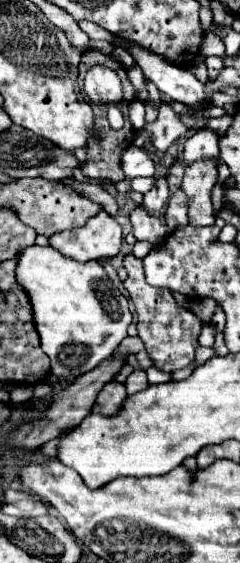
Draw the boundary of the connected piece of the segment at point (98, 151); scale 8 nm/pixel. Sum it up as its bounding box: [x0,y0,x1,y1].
[83,116,135,182]

